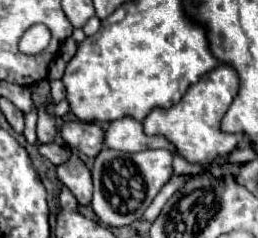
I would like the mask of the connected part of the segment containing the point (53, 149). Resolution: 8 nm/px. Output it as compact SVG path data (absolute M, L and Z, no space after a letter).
M56 143L41 144L39 151L41 151L41 155L52 155L52 164L56 166L66 162L71 155L67 146L64 148Z

